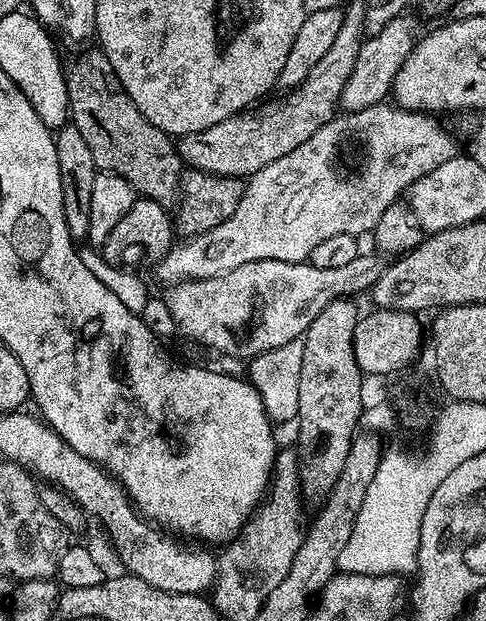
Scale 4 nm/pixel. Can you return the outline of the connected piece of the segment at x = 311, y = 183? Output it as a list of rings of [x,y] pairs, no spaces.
[[[391,103],[365,107],[365,111],[340,112],[332,117],[329,123],[325,123],[325,127],[321,127],[321,131],[317,131],[317,135],[312,135],[311,138],[305,139],[305,143],[301,143],[301,147],[289,151],[289,155],[281,155],[281,159],[277,159],[277,163],[269,163],[269,167],[261,167],[261,171],[257,171],[249,178],[243,186],[243,198],[241,203],[237,203],[237,211],[233,211],[233,215],[229,215],[229,219],[225,219],[225,223],[213,227],[213,231],[205,231],[196,237],[189,237],[172,244],[170,251],[165,256],[158,258],[156,265],[159,266],[155,269],[156,275],[161,280],[167,281],[166,283],[174,283],[209,279],[211,276],[219,276],[222,273],[233,271],[235,267],[254,260],[277,259],[306,262],[310,258],[313,247],[317,247],[317,243],[321,243],[324,239],[330,239],[333,235],[353,235],[354,237],[359,237],[364,235],[363,233],[370,234],[374,230],[375,224],[381,219],[381,215],[385,215],[387,208],[396,204],[406,194],[407,190],[411,188],[411,185],[417,183],[417,179],[429,175],[429,171],[433,171],[433,167],[441,167],[441,163],[460,156],[461,149],[459,149],[458,143],[455,142],[454,135],[445,126],[438,125],[431,117],[434,116],[428,115],[423,111],[400,109]]]

